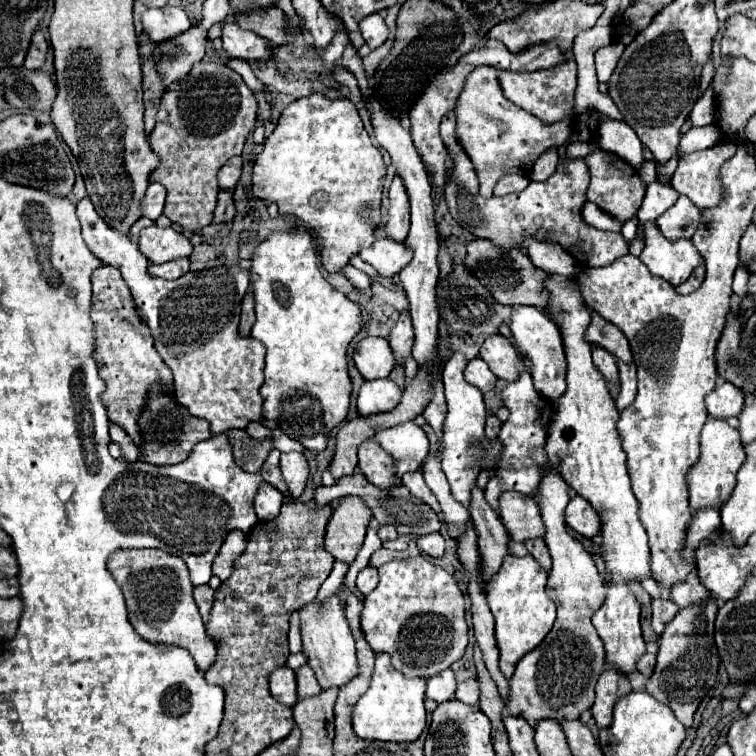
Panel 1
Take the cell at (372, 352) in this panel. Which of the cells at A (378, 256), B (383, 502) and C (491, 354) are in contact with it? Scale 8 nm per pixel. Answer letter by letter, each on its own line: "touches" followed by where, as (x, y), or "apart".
A: apart
B: apart
C: apart

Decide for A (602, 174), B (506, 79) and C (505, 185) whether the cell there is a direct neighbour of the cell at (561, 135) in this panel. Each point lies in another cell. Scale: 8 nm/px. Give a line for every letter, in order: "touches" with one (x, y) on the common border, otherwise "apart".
A: apart
B: touches (522, 107)
C: touches (505, 175)

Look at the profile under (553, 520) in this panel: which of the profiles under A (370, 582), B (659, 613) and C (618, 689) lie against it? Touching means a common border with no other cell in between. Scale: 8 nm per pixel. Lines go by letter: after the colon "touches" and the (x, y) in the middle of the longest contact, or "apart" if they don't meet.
A: apart
B: apart
C: touches (594, 687)

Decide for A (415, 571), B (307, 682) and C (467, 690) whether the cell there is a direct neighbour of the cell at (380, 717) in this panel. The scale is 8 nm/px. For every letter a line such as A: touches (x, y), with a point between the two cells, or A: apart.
A: touches (397, 669)
B: apart
C: apart

